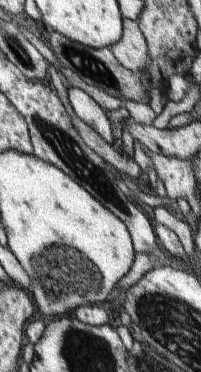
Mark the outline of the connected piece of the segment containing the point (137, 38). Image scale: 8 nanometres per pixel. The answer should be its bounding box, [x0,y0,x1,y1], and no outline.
[110,19,149,73]

